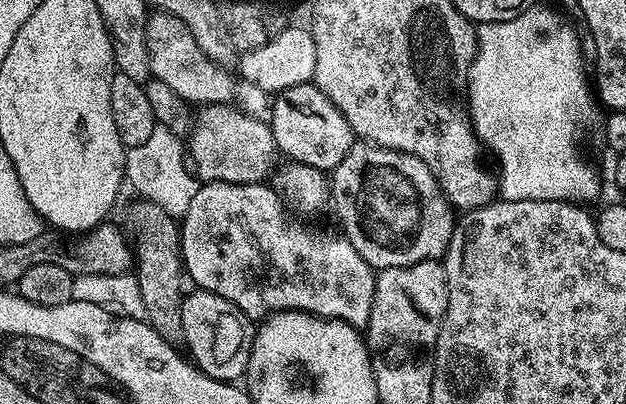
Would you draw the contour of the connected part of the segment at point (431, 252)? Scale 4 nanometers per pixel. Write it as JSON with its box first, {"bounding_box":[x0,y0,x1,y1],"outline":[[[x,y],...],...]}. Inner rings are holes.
{"bounding_box":[330,141,457,269],"outline":[[[356,141],[345,153],[341,165],[337,165],[330,172],[331,203],[335,215],[339,218],[342,234],[365,257],[365,261],[372,269],[385,267],[404,267],[405,265],[417,265],[421,261],[430,259],[442,260],[447,254],[447,246],[451,240],[451,234],[457,222],[456,212],[451,202],[443,194],[437,177],[417,157],[409,153],[401,153],[393,149],[378,147],[376,143]]]}

